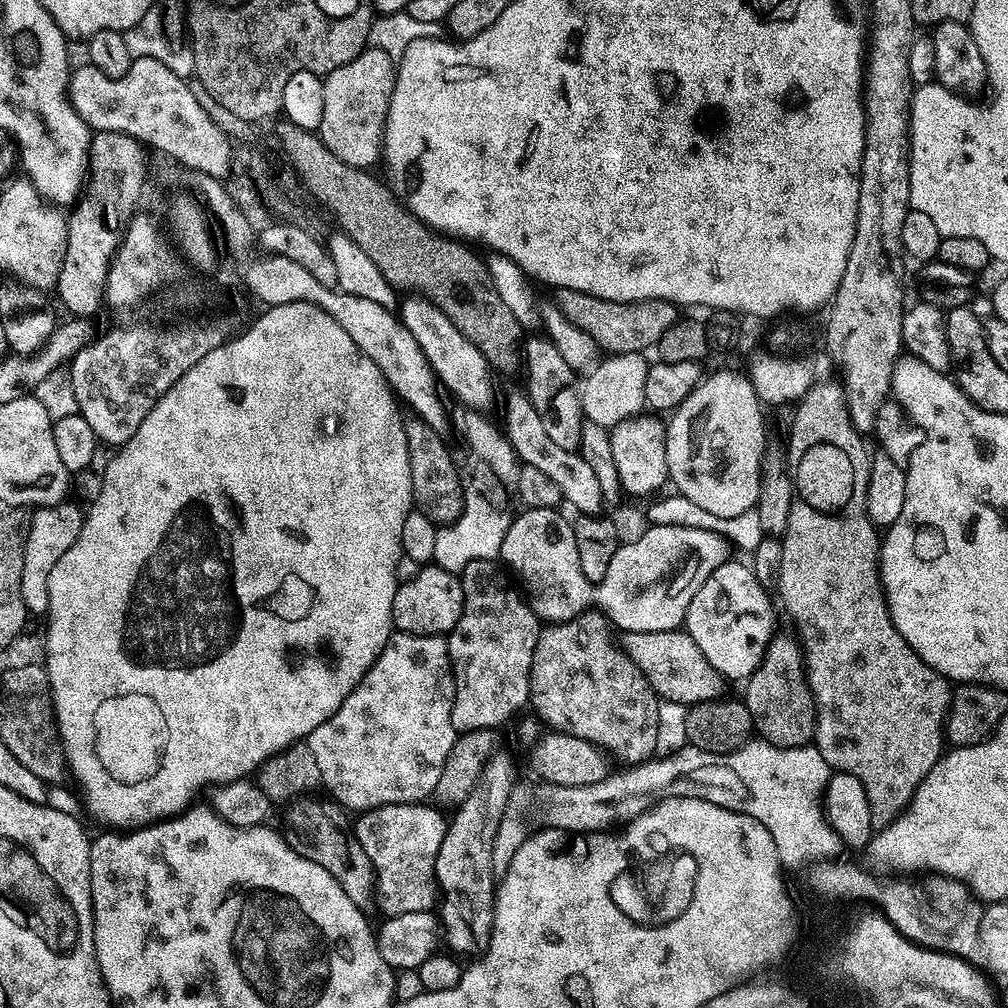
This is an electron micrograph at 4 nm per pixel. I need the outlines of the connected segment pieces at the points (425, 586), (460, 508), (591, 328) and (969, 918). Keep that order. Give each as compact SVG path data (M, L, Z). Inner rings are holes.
M439 566L421 567L410 582L400 584L394 594L393 625L401 632L419 636L438 636L452 631L464 609L464 591L459 575Z
M419 418L405 419L406 442L410 454L410 474L412 478L412 498L415 507L425 512L438 526L455 524L464 512L466 490L460 484L460 469L457 461L452 461L441 433Z
M557 288L555 307L576 328L581 328L605 353L621 352L647 353L660 341L662 334L674 326L678 319L677 305L668 300L635 300L629 304L610 302L602 298L594 298L594 294L582 294L582 290Z
M939 874L913 879L912 884L911 888L896 888L896 892L888 892L888 908L882 915L906 939L924 948L963 958L977 955L980 946L980 919L984 908L971 890L962 881Z

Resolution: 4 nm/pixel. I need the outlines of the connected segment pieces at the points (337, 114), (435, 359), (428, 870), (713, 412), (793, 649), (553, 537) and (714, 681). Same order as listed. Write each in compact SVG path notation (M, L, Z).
M369 46L364 49L358 58L338 66L338 70L329 72L323 77L324 97L326 106L322 106L322 122L318 129L320 141L342 162L346 162L355 168L371 169L372 163L379 161L382 156L384 142L384 123L388 117L388 100L394 94L396 85L396 70L398 64L390 53L378 47Z
M408 298L408 301L401 303L398 308L398 315L414 339L420 344L421 351L429 360L429 364L436 373L437 379L449 392L452 391L469 409L487 410L492 404L492 376L493 369L485 356L480 353L478 346L474 346L428 300L423 298Z
M421 802L419 804L387 804L386 806L372 808L368 812L361 813L357 818L356 828L354 827L354 835L359 840L359 845L362 846L363 852L368 858L370 858L375 874L382 874L382 891L384 892L384 904L386 908L382 912L383 915L387 917L400 915L406 912L418 912L418 911L431 911L435 906L433 905L435 900L437 903L439 895L439 884L436 881L436 864L437 864L437 854L438 850L441 849L442 840L444 840L445 832L447 830L448 820L447 817L443 816L444 813L441 809L438 809L435 805L426 802Z
M716 372L713 376L705 375L700 381L700 385L688 395L671 413L667 421L668 437L666 438L666 462L668 463L668 478L674 485L675 491L679 495L686 497L694 506L698 506L701 512L718 514L718 518L738 518L738 514L751 512L756 507L760 497L760 463L764 460L764 450L766 437L764 438L764 412L761 400L756 396L754 386L749 377L743 372Z
M773 635L762 662L743 685L742 699L750 710L752 727L759 739L767 740L776 748L803 748L813 739L816 730L816 702L808 688L802 649L789 636Z
M530 508L521 513L511 521L499 557L520 575L525 599L537 619L548 624L560 623L593 611L596 583L582 574L573 523L555 508Z
M658 630L657 632L625 632L622 636L624 653L642 670L661 701L691 706L707 700L718 700L725 695L725 677L698 650L698 646L684 630Z

